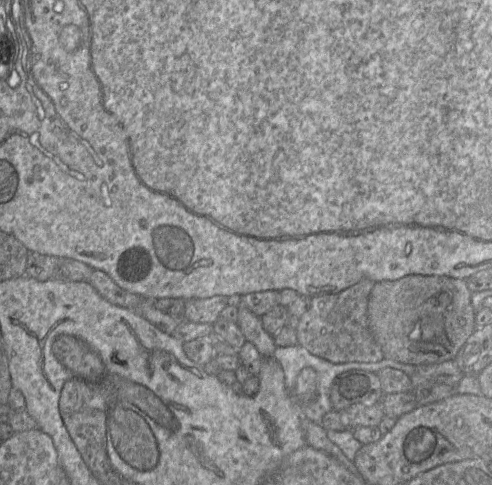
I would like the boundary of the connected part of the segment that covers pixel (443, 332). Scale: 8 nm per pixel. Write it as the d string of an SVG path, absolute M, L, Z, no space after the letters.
M412 274L398 280L378 281L368 301L368 326L384 353L384 359L415 366L440 364L455 359L476 330L475 315L472 291L467 282L447 276Z

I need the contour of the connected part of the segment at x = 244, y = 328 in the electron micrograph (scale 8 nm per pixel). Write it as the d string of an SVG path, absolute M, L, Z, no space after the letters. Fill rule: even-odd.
M237 303L237 324L248 342L251 342L263 358L272 358L277 347L274 337L263 327L260 316L254 314L243 304Z

